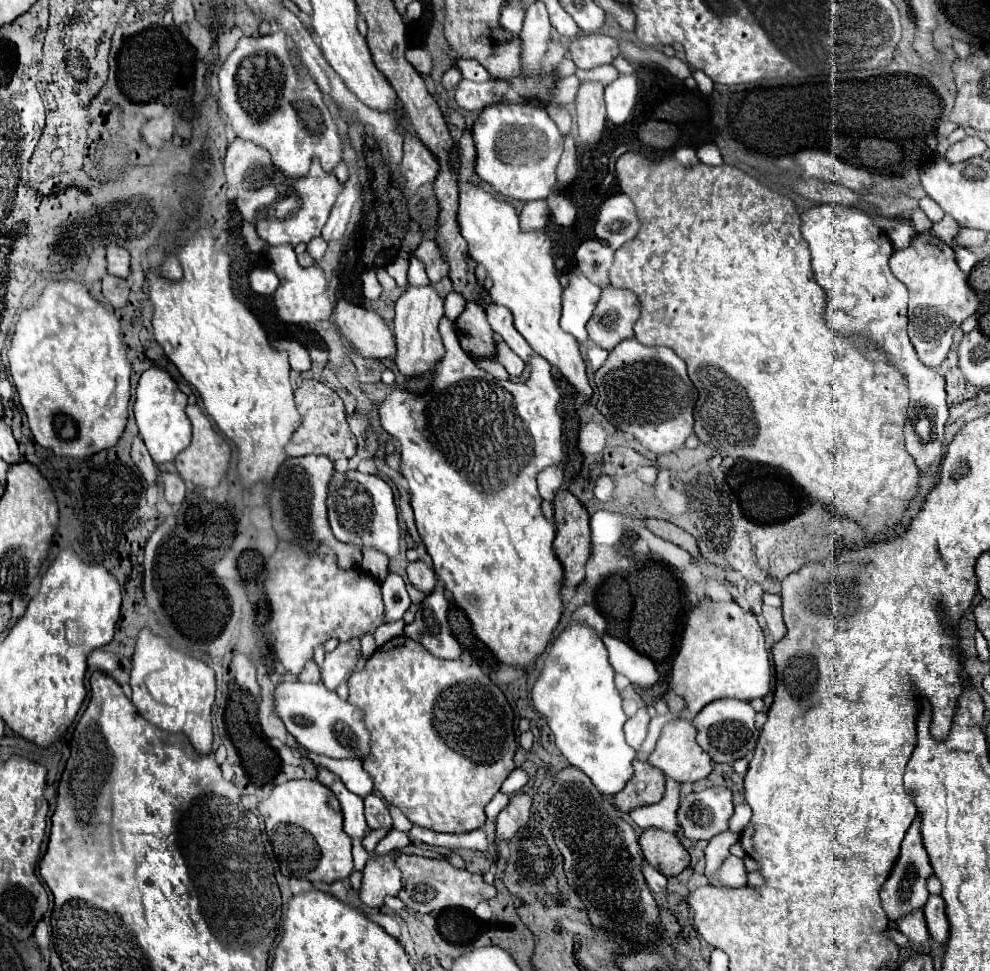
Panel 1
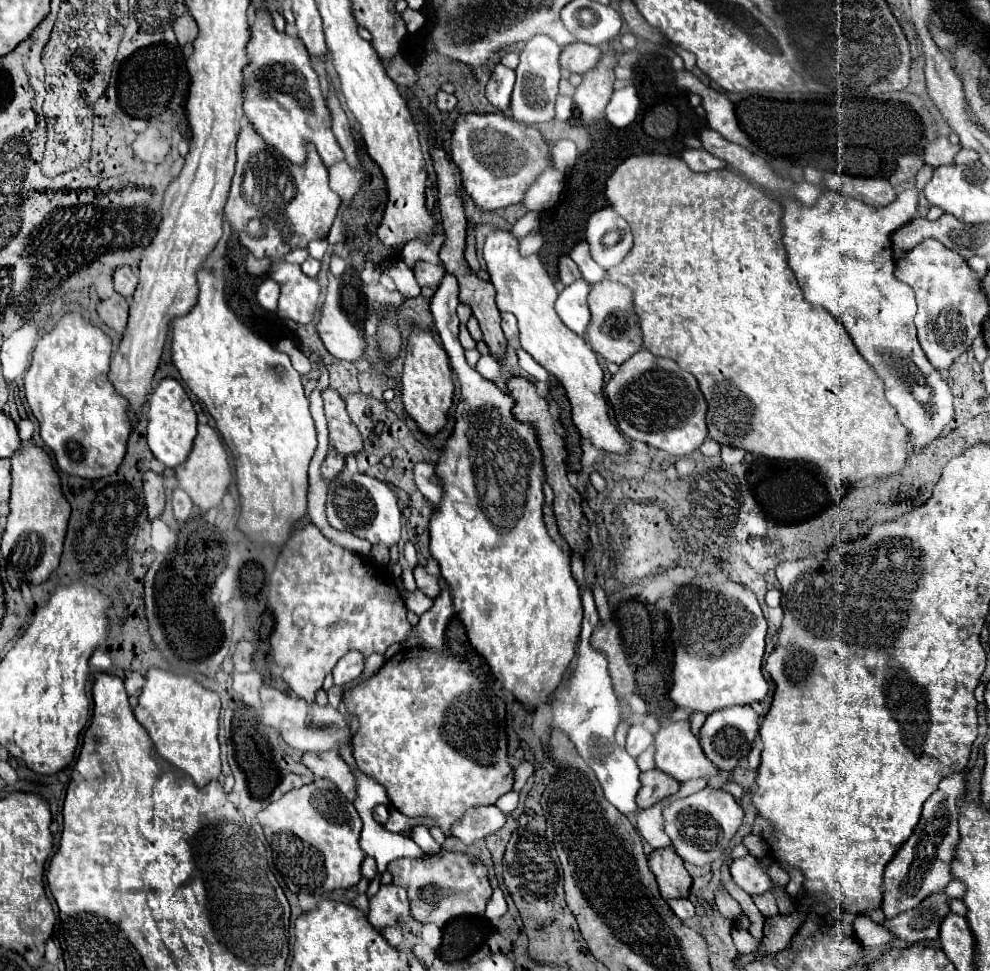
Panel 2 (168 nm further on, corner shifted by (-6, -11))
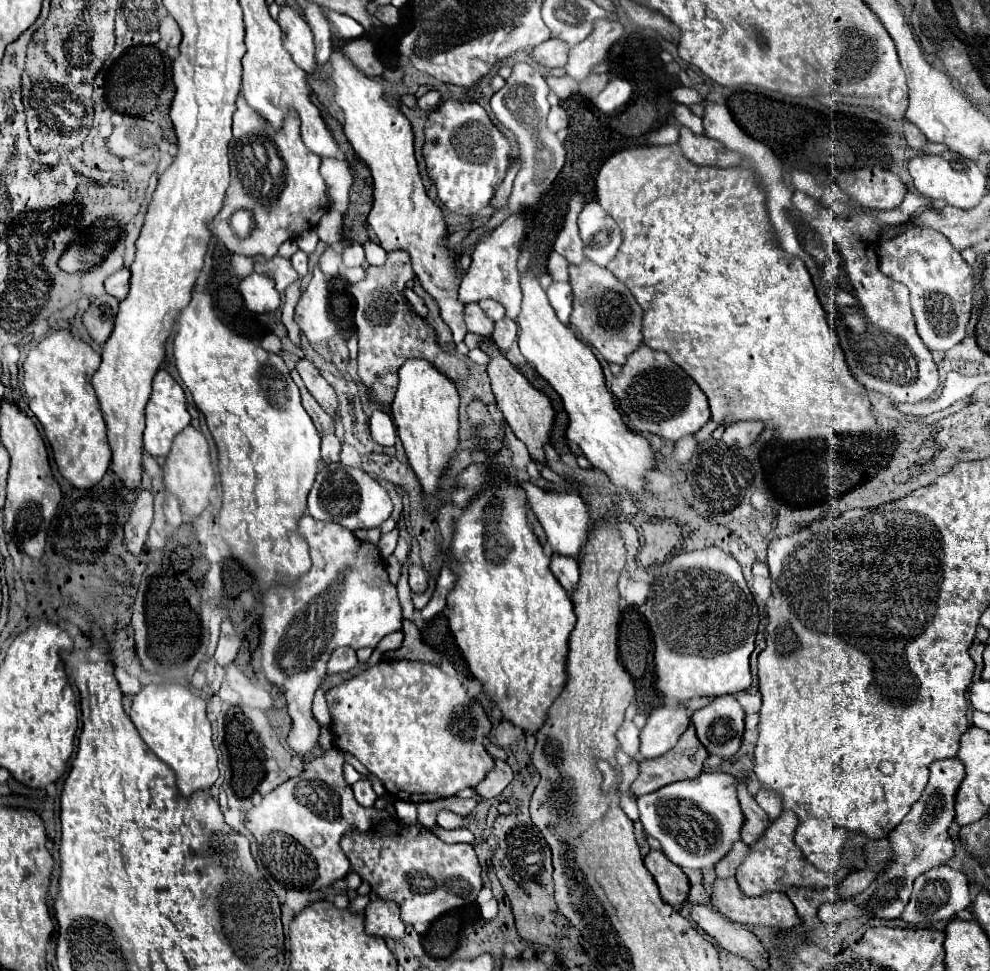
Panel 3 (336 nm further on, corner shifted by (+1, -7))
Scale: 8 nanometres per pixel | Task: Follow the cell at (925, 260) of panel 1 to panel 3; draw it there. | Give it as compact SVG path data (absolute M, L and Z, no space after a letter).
M909 229L903 235L881 241L879 249L881 273L907 285L911 291L911 309L921 341L929 351L949 351L965 337L965 325L971 317L973 271L971 265L953 249L949 239L937 231Z

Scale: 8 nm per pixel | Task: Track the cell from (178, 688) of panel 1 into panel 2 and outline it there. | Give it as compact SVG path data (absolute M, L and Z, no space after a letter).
M152 667L146 675L146 685L138 697L134 715L148 731L158 755L170 765L190 775L196 787L218 779L220 773L220 745L218 745L218 713L220 699L210 689L202 687L190 677L174 675Z

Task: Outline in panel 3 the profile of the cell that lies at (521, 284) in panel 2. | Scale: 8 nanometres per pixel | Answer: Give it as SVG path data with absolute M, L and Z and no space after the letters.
M521 273L521 291L523 301L517 317L517 343L523 357L529 359L539 375L547 379L549 385L561 395L563 407L569 415L569 427L565 431L567 439L577 443L593 467L605 471L615 485L627 487L635 493L643 491L645 473L655 465L649 441L625 427L621 413L615 407L615 399L605 385L605 375L599 361L593 351L557 319L553 307L549 305L547 293L541 289L533 273Z

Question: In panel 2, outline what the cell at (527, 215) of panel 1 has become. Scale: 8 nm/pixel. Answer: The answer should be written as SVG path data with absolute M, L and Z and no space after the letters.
M532 231L532 235L528 235L520 241L520 255L524 255L524 257L534 255L540 251L540 247L542 247L542 235L538 231Z

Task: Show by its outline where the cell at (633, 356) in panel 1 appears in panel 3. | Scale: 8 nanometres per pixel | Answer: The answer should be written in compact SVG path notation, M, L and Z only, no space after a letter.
M639 345L639 349L629 355L609 389L627 417L627 427L635 433L653 433L675 443L685 435L697 433L711 417L707 397L699 385L675 365L667 353L653 351L647 345Z

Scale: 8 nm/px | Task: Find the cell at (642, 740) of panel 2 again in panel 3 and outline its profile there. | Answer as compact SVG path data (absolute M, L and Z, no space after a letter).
M623 721L623 725L619 727L617 731L617 741L619 741L619 747L629 755L637 755L639 753L639 729L635 727L633 721Z

